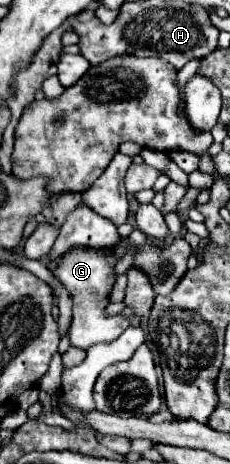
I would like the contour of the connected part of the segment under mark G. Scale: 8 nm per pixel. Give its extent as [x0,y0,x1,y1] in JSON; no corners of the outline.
[53,246,129,350]

